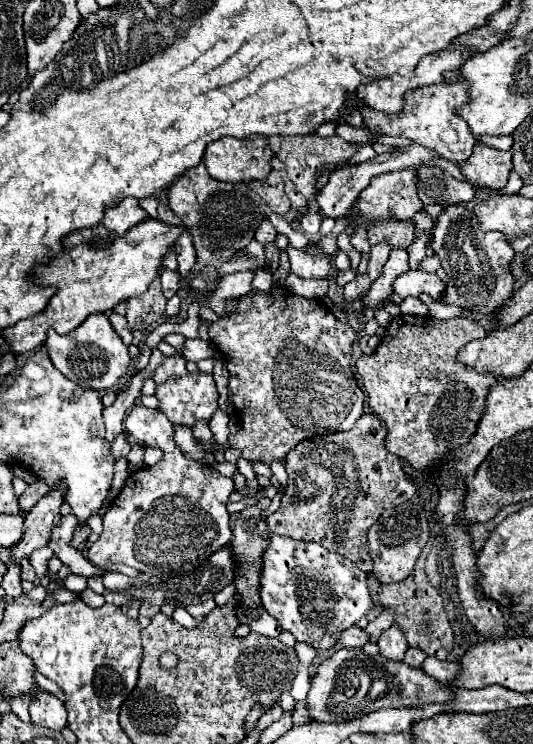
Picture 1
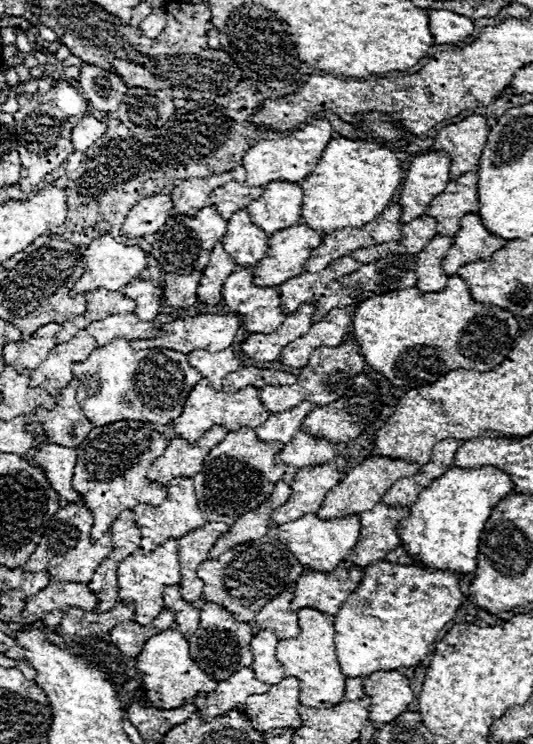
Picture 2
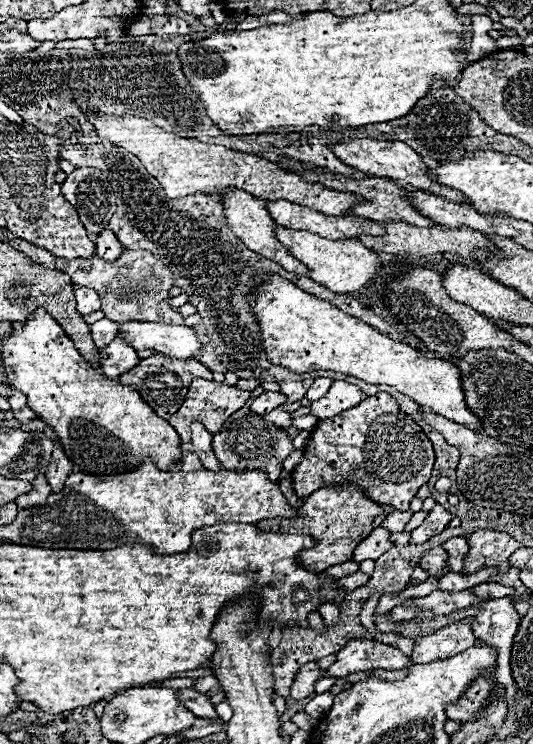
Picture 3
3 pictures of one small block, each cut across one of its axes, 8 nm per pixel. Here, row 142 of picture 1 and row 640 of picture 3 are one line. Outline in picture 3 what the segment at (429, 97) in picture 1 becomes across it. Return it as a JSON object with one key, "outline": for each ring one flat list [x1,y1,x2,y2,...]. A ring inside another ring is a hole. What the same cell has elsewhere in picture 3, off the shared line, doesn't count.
{"outline":[[462,620,458,624,446,626,442,630,436,630,434,634,416,638,414,642,414,662,424,664,424,662,436,662,444,658,452,658,474,642,474,634,470,630,472,620]]}

